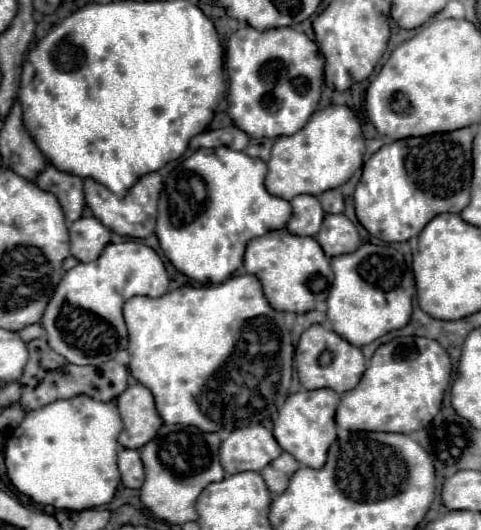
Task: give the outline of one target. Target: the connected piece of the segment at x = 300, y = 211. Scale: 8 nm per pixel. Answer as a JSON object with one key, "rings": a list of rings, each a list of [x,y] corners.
{"rings":[[[299,194],[291,200],[291,206],[293,216],[287,222],[287,230],[297,236],[315,236],[325,216],[319,200],[311,194]]]}

